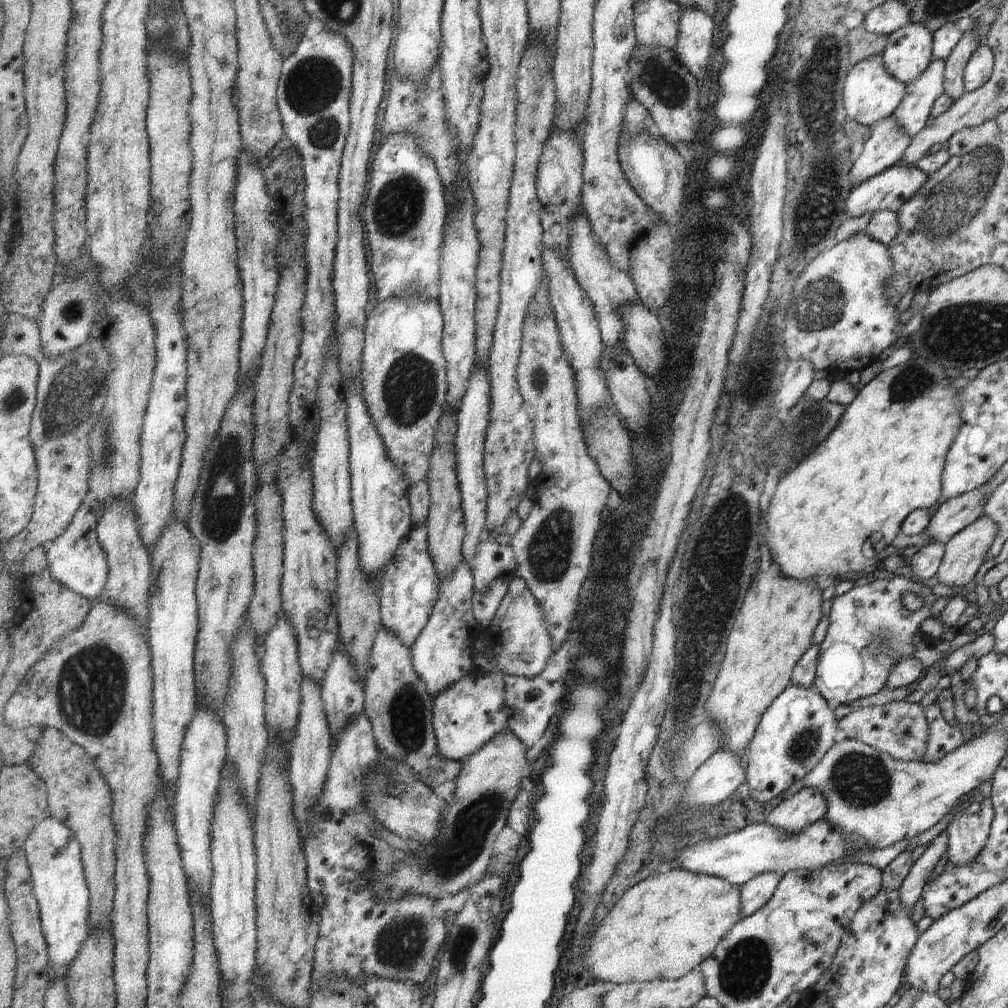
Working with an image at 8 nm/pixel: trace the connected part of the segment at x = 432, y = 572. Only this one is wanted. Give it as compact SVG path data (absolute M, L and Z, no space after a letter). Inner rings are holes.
M414 524L413 530L401 541L393 560L387 564L381 594L382 626L395 632L395 636L412 648L429 624L429 619L440 599L440 580L433 557L429 554L428 524Z

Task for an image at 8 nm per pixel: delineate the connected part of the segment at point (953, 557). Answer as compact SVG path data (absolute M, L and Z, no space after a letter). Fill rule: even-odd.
M982 515L965 528L961 528L957 534L953 534L944 544L943 558L934 574L939 584L956 588L958 593L964 593L968 590L975 571L986 560L987 550L991 548L995 534L997 534L997 524L993 520L989 520L987 516Z

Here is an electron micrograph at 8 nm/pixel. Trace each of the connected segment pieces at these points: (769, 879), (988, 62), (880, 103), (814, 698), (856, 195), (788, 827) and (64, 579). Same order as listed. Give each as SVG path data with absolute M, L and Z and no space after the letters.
M761 873L739 887L741 917L753 914L771 898L780 877L778 873Z
M979 44L968 58L963 69L963 92L968 93L978 89L990 77L993 66L991 49L985 44Z
M873 55L851 65L847 71L841 94L843 114L846 118L871 128L877 121L893 114L904 96L904 85L899 80L895 80L893 76L889 76L880 55Z
M785 686L761 714L760 724L744 755L744 774L748 794L755 802L767 802L801 780L834 743L838 718L813 687Z
M899 164L890 166L881 174L867 178L867 180L852 187L849 196L845 198L845 214L849 218L857 218L861 214L871 214L882 210L899 212L899 207L903 206L927 179L928 175L915 166L900 166Z
M802 787L789 798L779 802L765 816L764 823L779 828L785 834L799 834L805 826L821 819L826 808L827 802L819 792Z
M87 498L77 511L69 528L46 552L53 578L91 601L101 598L109 580L109 561L105 549L99 544L96 529L100 523L100 513L92 498Z

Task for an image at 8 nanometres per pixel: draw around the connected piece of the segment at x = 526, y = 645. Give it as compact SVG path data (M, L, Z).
M521 577L511 582L508 593L496 610L493 627L488 636L497 666L506 674L534 679L547 668L554 654L553 638L547 626L545 612L529 590L525 579Z

